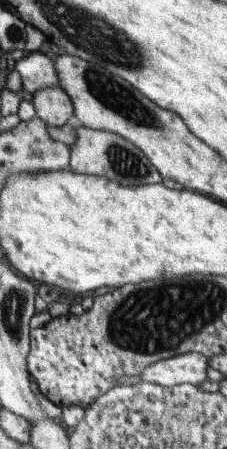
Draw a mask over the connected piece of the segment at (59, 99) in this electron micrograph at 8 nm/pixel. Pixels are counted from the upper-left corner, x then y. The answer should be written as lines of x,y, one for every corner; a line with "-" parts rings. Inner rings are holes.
43,87
33,93
33,111
35,117
41,119
47,127
63,127
67,119
73,117
75,107
71,105
71,97
65,89
57,87

